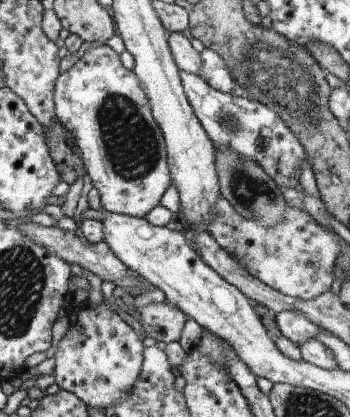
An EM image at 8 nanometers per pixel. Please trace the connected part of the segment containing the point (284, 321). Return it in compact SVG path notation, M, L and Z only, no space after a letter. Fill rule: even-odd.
M282 311L274 316L274 321L280 334L297 344L299 348L311 338L315 338L322 327L316 322L307 319L302 313L296 311Z

